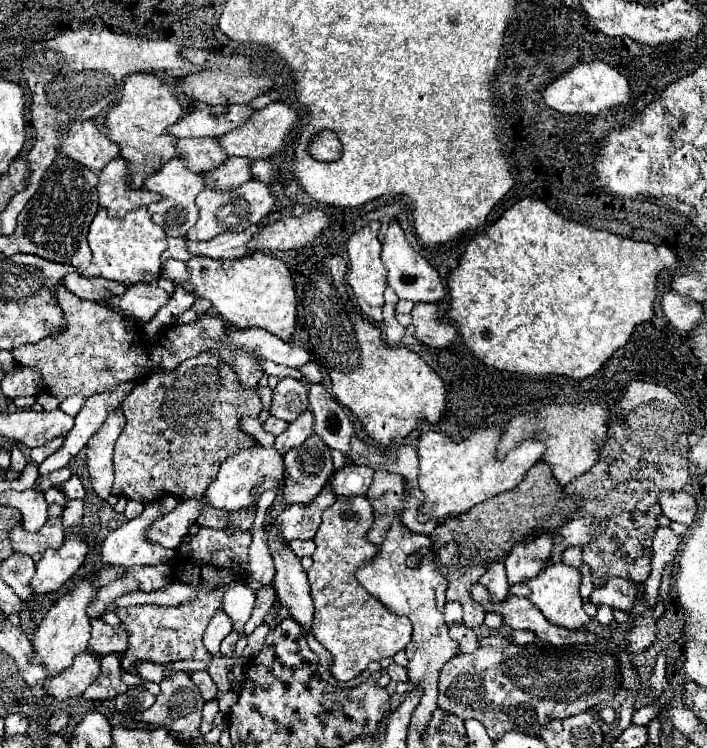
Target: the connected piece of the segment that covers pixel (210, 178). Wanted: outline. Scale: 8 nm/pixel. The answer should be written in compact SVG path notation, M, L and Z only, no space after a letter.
M227 158L227 162L223 162L223 166L219 166L219 170L209 170L207 174L203 174L203 178L207 178L205 186L211 186L211 190L235 190L237 186L241 186L243 182L247 182L251 178L251 162L249 158Z

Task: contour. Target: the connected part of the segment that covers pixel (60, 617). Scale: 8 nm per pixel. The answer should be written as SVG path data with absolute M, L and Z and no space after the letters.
M87 574L85 578L77 580L75 586L61 600L57 600L51 606L51 610L47 612L47 616L43 618L43 622L39 624L39 628L33 634L31 646L33 646L35 662L39 662L39 666L43 666L47 670L47 678L53 678L55 674L63 672L67 666L71 666L71 662L77 654L87 650L91 624L85 614L85 608L93 602L93 598L97 594L97 588L91 586L93 580L95 580L95 574Z

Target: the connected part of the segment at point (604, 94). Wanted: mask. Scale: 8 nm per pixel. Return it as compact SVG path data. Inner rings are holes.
M587 62L577 64L571 70L559 74L545 90L543 90L545 104L557 112L563 114L599 114L601 110L625 106L633 96L629 82L623 74L619 74L615 68L611 68L605 62Z

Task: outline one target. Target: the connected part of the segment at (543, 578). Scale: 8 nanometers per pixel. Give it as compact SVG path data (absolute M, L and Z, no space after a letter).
M563 562L551 564L547 570L543 570L537 578L527 580L529 588L531 588L531 604L535 608L539 608L543 612L543 616L559 626L565 626L569 630L581 630L585 624L589 624L589 616L583 610L583 602L579 596L579 582L581 582L581 574L577 568L567 566Z

